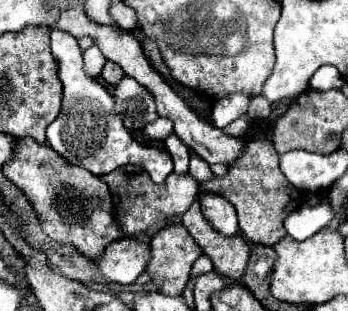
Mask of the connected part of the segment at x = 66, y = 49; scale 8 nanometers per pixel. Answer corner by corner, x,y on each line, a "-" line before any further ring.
52,29
50,33
52,55
58,65
58,77
64,87
62,109
58,117
46,127
48,145
60,153
70,165
78,165
88,169
94,175
106,175
124,165
138,165
148,171
154,183
162,183
166,175
172,173
172,159
166,151
140,145
122,125
122,119
114,113
114,97
102,87
100,81
90,79
84,73
82,65
82,49
66,31

